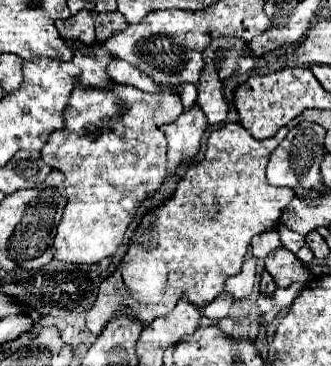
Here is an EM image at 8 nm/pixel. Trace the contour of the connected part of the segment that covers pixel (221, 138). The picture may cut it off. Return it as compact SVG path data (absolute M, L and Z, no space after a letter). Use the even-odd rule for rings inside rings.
M228 122L210 134L210 138L206 142L204 160L188 164L188 170L182 176L182 180L178 182L174 194L168 200L164 200L160 206L148 210L140 218L140 224L134 230L134 236L130 240L130 246L128 246L122 262L100 284L98 298L96 298L94 306L88 310L86 324L88 324L90 332L100 334L102 328L108 324L108 320L116 314L116 310L118 312L126 310L126 312L134 314L142 324L148 324L154 318L168 314L176 306L176 302L182 294L186 294L186 298L192 304L206 306L220 292L224 292L226 280L240 272L242 258L250 246L250 240L256 234L272 230L278 224L282 210L296 196L294 190L282 190L278 186L270 186L266 180L268 156L272 154L272 150L280 144L284 134L294 124L298 124L298 122L290 122L288 126L282 126L274 136L258 140L258 142L252 142L252 136L246 136L246 128L242 128L236 122ZM202 202L206 202L206 204L214 202L220 206L216 220L206 220L204 216L200 216L202 208L198 208L198 206Z

